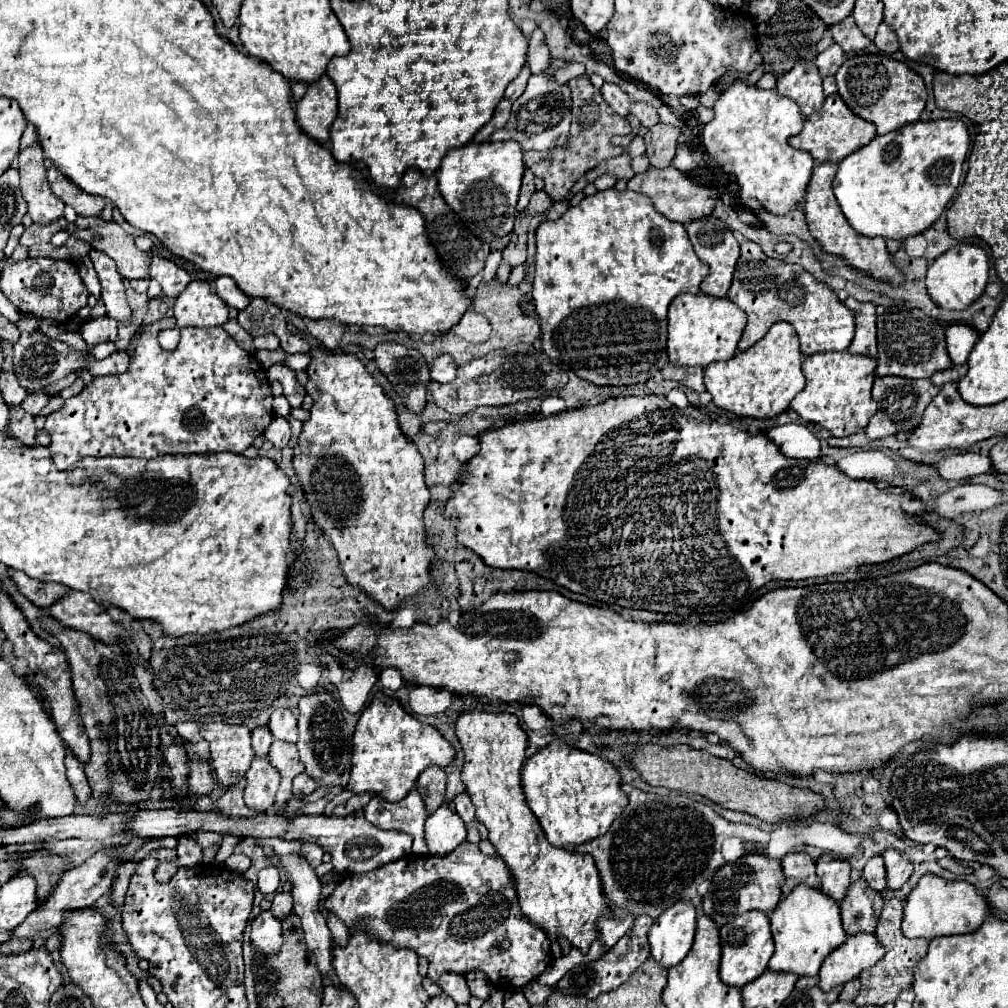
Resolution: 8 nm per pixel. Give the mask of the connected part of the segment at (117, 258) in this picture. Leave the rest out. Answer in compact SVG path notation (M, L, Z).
M77 217L75 219L77 235L91 243L93 249L105 251L115 263L117 271L125 279L145 279L149 277L149 263L151 255L139 251L129 237L117 223L107 221L103 223L101 217Z

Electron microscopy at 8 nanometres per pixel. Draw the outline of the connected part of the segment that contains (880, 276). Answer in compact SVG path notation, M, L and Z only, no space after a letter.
M819 163L813 169L813 177L811 177L811 183L809 183L809 189L807 189L807 197L805 197L805 217L807 217L807 225L809 225L811 235L823 247L825 253L841 257L851 269L861 271L861 273L873 277L875 281L885 281L889 285L903 285L905 275L895 267L895 263L891 259L891 253L887 251L885 239L883 237L859 235L845 221L845 215L841 213L839 203L833 195L835 171L837 171L835 163Z

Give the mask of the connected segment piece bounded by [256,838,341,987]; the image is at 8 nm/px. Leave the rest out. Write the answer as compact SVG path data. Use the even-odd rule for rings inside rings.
M266 838L258 839L256 845L273 847L273 849L281 855L281 863L283 863L283 867L285 867L285 871L287 871L287 877L289 877L289 881L293 883L293 891L291 891L293 901L295 901L293 909L295 909L295 913L297 913L299 919L301 919L301 925L303 925L303 931L305 931L305 941L307 941L309 949L313 949L313 953L315 953L319 971L321 971L323 975L331 977L333 983L337 983L337 985L341 987L341 983L339 983L339 979L337 979L337 975L335 975L335 971L333 971L333 965L331 965L331 961L333 961L333 957L331 957L331 931L329 931L329 927L327 927L327 923L325 923L323 913L319 911L321 881L319 881L319 877L315 875L315 871L309 869L309 865L305 865L305 861L301 861L301 857L297 857L297 849L299 849L303 843L301 843L301 841L281 841L279 838Z

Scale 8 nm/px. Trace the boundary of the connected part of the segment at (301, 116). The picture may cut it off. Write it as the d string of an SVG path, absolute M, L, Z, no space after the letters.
M323 75L319 81L307 85L305 97L297 103L297 123L305 135L325 145L329 141L329 127L337 117L337 89L333 81Z

